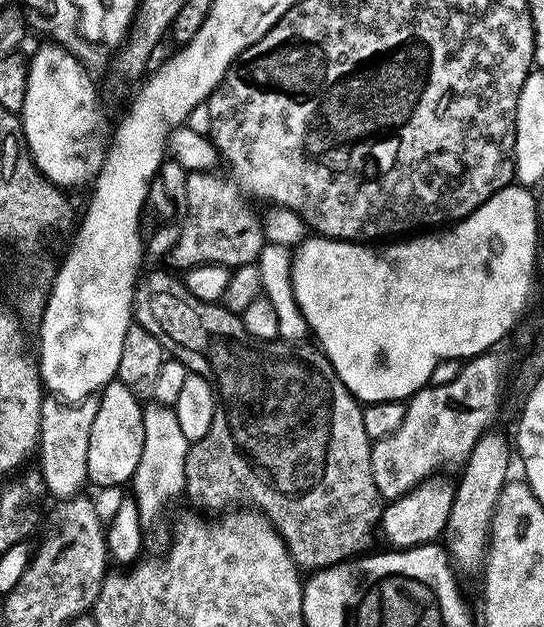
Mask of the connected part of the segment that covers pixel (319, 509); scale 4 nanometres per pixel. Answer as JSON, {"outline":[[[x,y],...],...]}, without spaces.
{"outline":[[[219,334],[215,348],[208,352],[209,376],[215,385],[219,397],[219,407],[215,414],[215,422],[207,434],[198,444],[192,445],[186,462],[186,493],[188,499],[193,499],[201,508],[209,512],[221,514],[230,506],[252,506],[268,516],[269,521],[276,528],[277,533],[285,538],[285,545],[293,555],[293,561],[298,568],[312,574],[323,568],[334,568],[337,564],[344,564],[354,559],[356,552],[369,548],[373,544],[373,535],[378,535],[381,527],[381,517],[387,507],[386,501],[379,494],[379,486],[375,486],[373,473],[373,445],[365,425],[365,414],[362,405],[349,393],[347,386],[337,377],[333,363],[325,357],[325,353],[316,347],[294,346],[281,340],[256,340],[251,334],[243,336],[229,336]]]}

